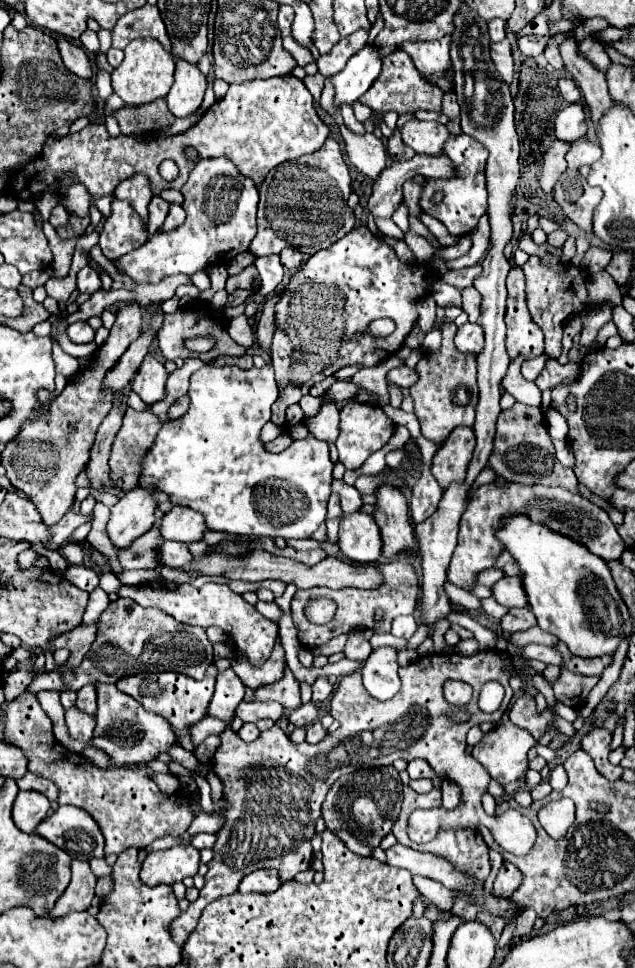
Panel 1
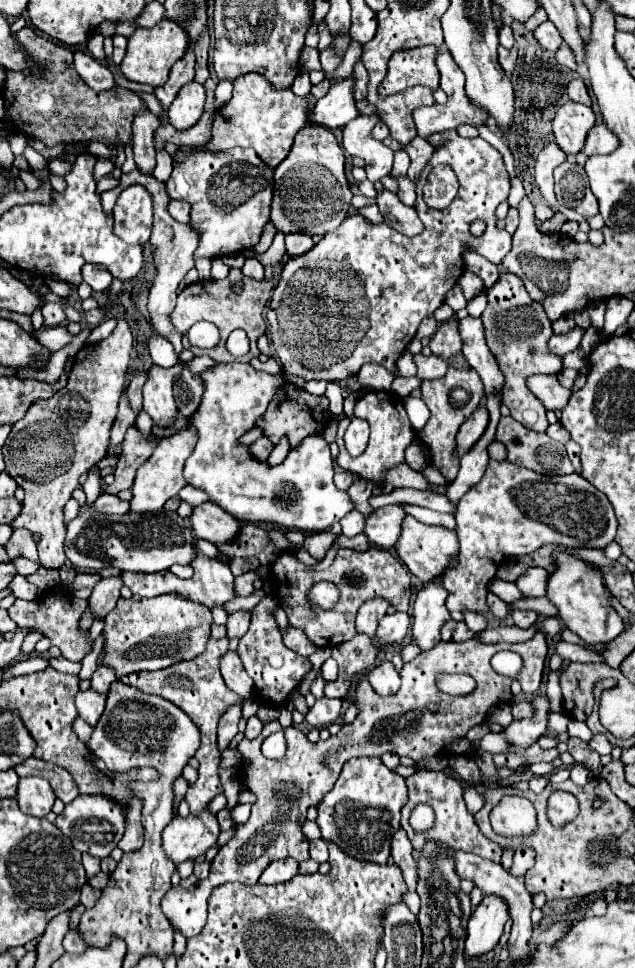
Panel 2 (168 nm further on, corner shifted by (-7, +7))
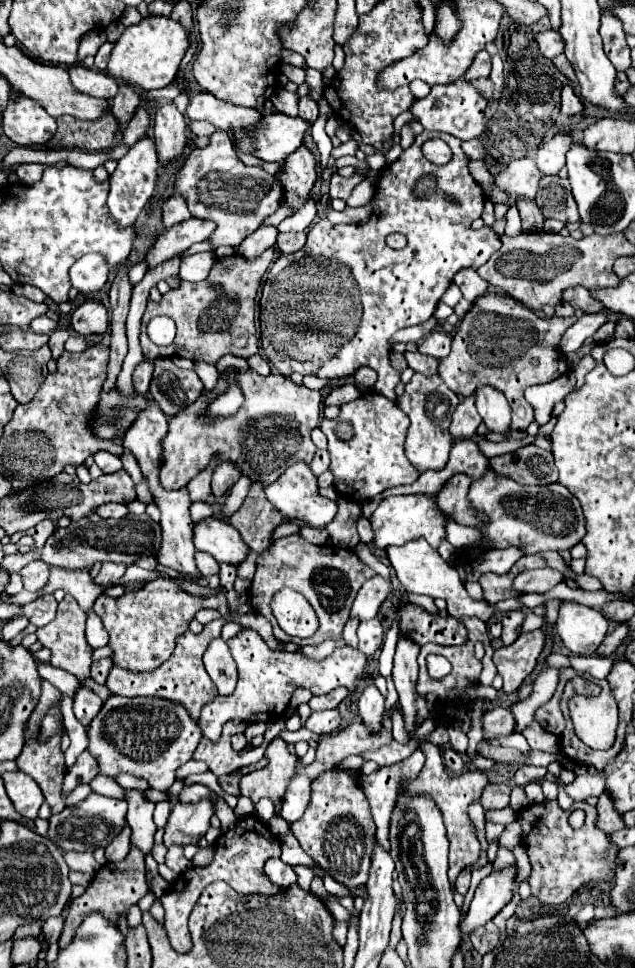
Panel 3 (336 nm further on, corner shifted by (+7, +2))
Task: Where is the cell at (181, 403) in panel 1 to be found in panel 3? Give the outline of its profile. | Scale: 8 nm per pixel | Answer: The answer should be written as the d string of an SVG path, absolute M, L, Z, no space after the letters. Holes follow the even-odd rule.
M172 358L154 360L154 378L150 384L150 396L162 408L166 416L178 414L178 410L190 406L204 386L194 370L178 368Z

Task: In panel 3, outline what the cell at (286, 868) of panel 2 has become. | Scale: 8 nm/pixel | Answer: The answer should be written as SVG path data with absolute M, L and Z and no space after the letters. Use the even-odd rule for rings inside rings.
M270 858L270 860L266 862L264 870L266 870L266 876L268 876L274 884L278 884L278 886L282 886L282 888L288 888L288 886L292 886L292 884L296 882L296 872L292 870L292 866L284 864L280 858Z

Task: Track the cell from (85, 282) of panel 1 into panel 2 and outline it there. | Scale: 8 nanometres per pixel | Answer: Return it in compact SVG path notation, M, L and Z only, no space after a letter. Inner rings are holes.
M84 265L82 277L94 291L106 291L112 283L112 275L106 269L100 269L98 265Z

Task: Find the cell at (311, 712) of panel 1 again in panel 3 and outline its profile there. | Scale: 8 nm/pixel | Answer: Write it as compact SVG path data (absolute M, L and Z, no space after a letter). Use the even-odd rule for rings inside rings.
M328 710L328 712L312 712L312 716L306 722L306 728L310 732L316 732L320 736L332 734L340 728L340 714L338 710Z

